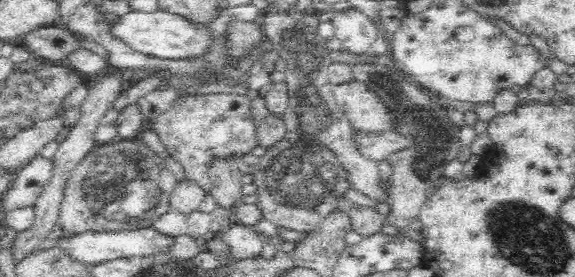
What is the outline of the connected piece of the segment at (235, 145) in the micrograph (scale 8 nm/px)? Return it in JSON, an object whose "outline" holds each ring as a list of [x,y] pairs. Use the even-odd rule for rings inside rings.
{"outline":[[[217,92],[179,96],[167,112],[151,121],[151,128],[170,156],[183,166],[187,180],[207,192],[212,188],[210,168],[213,164],[241,159],[259,146],[258,122],[252,112],[251,95]]]}

